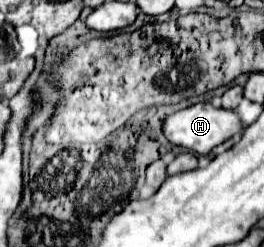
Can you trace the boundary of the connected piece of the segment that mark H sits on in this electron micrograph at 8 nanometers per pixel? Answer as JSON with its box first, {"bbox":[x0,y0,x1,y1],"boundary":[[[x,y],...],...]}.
{"bbox":[162,103,240,155],"boundary":[[[196,103],[186,109],[180,109],[172,115],[168,115],[162,125],[162,133],[172,145],[184,147],[198,155],[208,155],[216,145],[224,143],[238,131],[240,131],[240,119],[234,115],[234,111],[214,109],[210,103]]]}

